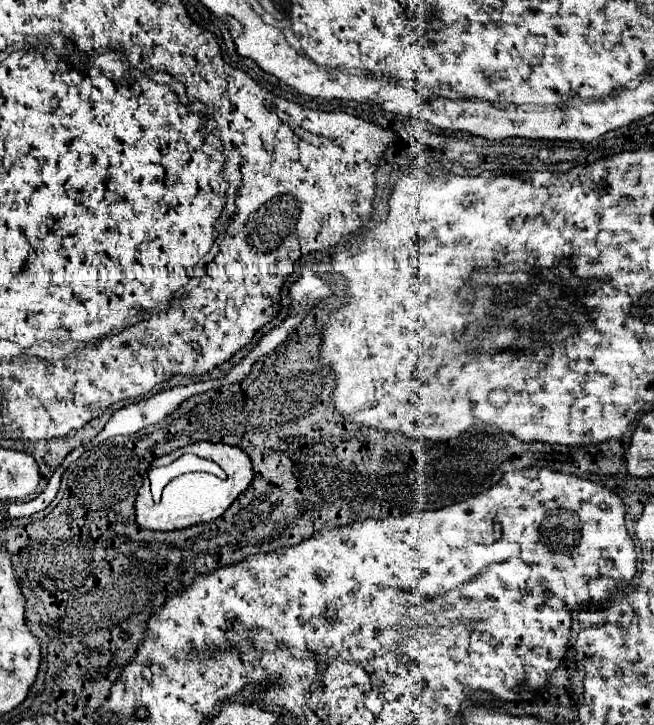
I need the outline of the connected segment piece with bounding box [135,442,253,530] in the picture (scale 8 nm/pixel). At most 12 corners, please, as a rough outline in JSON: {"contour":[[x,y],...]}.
{"contour":[[195,442],[179,456],[213,460],[227,479],[201,472],[137,492],[137,524],[181,530],[211,522],[253,480],[235,446]]}

